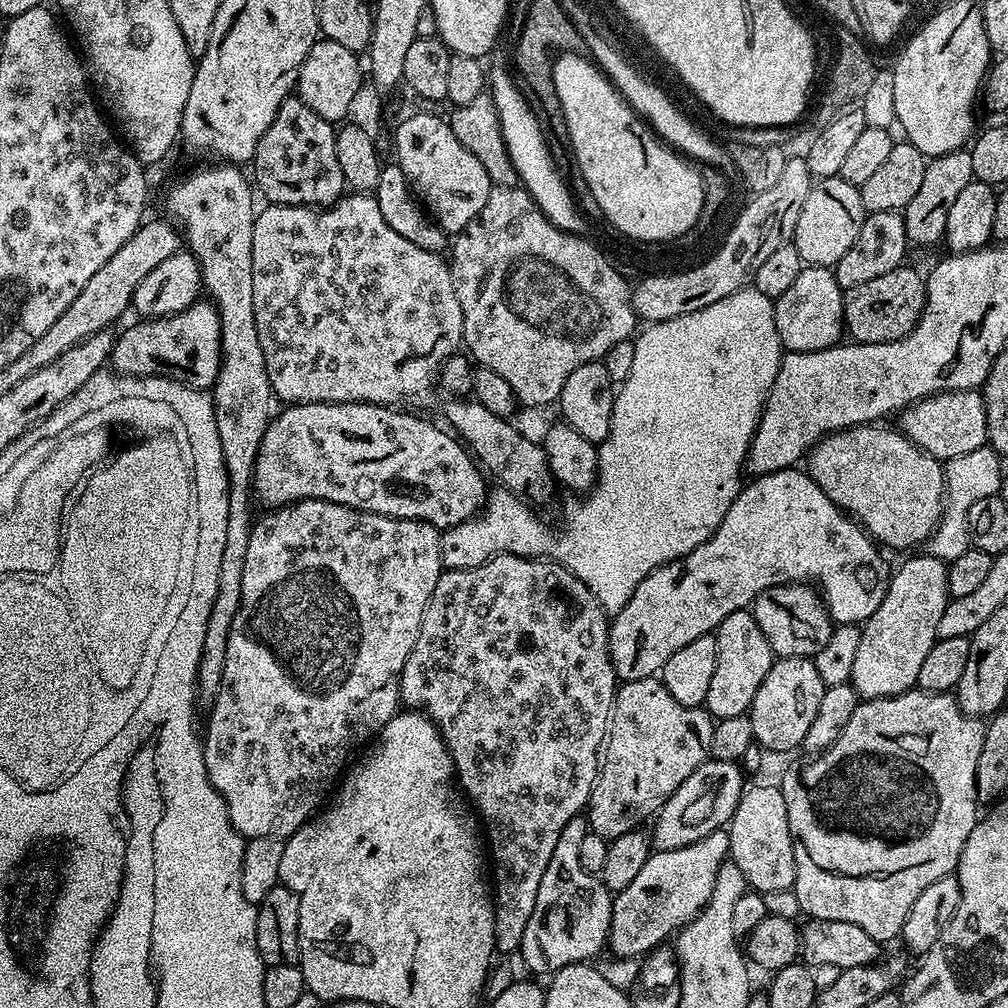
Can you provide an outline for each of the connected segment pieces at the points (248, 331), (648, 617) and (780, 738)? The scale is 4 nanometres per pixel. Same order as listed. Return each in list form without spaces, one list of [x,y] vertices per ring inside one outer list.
[[[208,162],[205,168],[188,172],[168,192],[164,208],[173,221],[182,225],[182,240],[187,251],[198,262],[203,291],[207,299],[216,305],[220,315],[220,369],[210,389],[214,418],[218,426],[218,442],[222,442],[222,458],[228,475],[228,517],[226,518],[226,546],[222,549],[222,566],[218,569],[218,594],[214,594],[214,606],[210,606],[210,618],[206,622],[206,638],[202,638],[202,654],[196,675],[196,699],[201,705],[216,703],[222,687],[222,674],[226,662],[226,642],[230,638],[230,626],[234,614],[238,614],[242,600],[242,566],[246,566],[246,546],[250,546],[250,534],[254,517],[248,505],[252,490],[252,468],[258,458],[258,446],[262,446],[262,434],[266,434],[268,421],[273,415],[274,397],[270,378],[266,374],[266,358],[262,354],[262,342],[258,342],[258,330],[254,322],[254,274],[252,273],[252,239],[254,238],[254,188],[243,176],[237,165],[227,162]]]
[[[796,466],[780,468],[777,472],[749,481],[741,487],[730,510],[726,510],[726,518],[722,518],[718,530],[714,530],[705,544],[690,550],[690,554],[681,560],[672,560],[642,578],[630,602],[626,602],[626,606],[611,617],[608,653],[621,681],[656,676],[674,650],[682,650],[682,646],[694,642],[694,638],[715,633],[726,617],[745,611],[758,594],[762,594],[762,590],[779,584],[809,583],[815,586],[836,624],[863,625],[872,617],[874,610],[882,606],[890,568],[880,557],[881,549],[851,515],[845,514],[839,506],[830,502],[830,498],[826,498],[822,486],[818,486],[807,471]]]
[[[807,656],[773,659],[766,678],[762,678],[762,686],[758,686],[758,694],[754,694],[750,709],[753,741],[765,753],[788,752],[791,748],[801,747],[806,730],[810,730],[810,722],[814,722],[814,714],[818,714],[818,702],[822,702],[825,687],[822,678],[818,678],[815,659]]]

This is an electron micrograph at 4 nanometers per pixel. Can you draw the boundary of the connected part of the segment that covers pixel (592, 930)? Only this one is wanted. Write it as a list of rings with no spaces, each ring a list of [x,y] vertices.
[[[578,815],[570,818],[570,822],[562,826],[562,834],[558,834],[554,854],[550,854],[550,866],[546,866],[546,874],[542,874],[542,882],[538,886],[534,914],[530,914],[530,923],[526,925],[526,934],[522,934],[518,953],[519,959],[524,959],[525,966],[532,972],[551,974],[562,966],[595,961],[601,955],[599,952],[605,951],[613,893],[609,892],[603,880],[593,873],[582,870],[582,862],[578,862],[578,842],[582,842],[582,838],[589,830],[587,819],[583,815]]]

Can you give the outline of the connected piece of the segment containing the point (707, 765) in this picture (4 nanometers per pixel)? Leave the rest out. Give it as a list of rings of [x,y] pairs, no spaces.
[[[711,758],[704,761],[674,794],[666,801],[654,817],[651,825],[650,844],[657,852],[678,850],[690,846],[711,832],[719,832],[732,819],[740,796],[746,787],[746,772],[737,762],[722,762]]]

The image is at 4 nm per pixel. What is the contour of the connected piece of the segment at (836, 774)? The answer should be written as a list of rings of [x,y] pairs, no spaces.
[[[913,690],[897,696],[887,696],[877,700],[865,700],[857,703],[854,714],[850,714],[850,722],[840,728],[838,738],[833,744],[819,753],[813,764],[804,768],[804,773],[792,768],[781,780],[778,787],[782,790],[782,798],[786,798],[786,818],[790,818],[790,834],[796,845],[796,883],[794,891],[801,903],[805,917],[813,920],[832,919],[834,922],[853,923],[861,930],[866,930],[871,938],[886,942],[901,935],[910,908],[917,901],[922,890],[931,883],[938,882],[944,876],[955,873],[956,864],[960,861],[962,850],[966,846],[966,838],[974,830],[978,813],[976,799],[976,771],[978,770],[978,754],[982,754],[982,742],[986,724],[983,719],[968,716],[958,706],[955,695],[946,692],[921,692]]]

